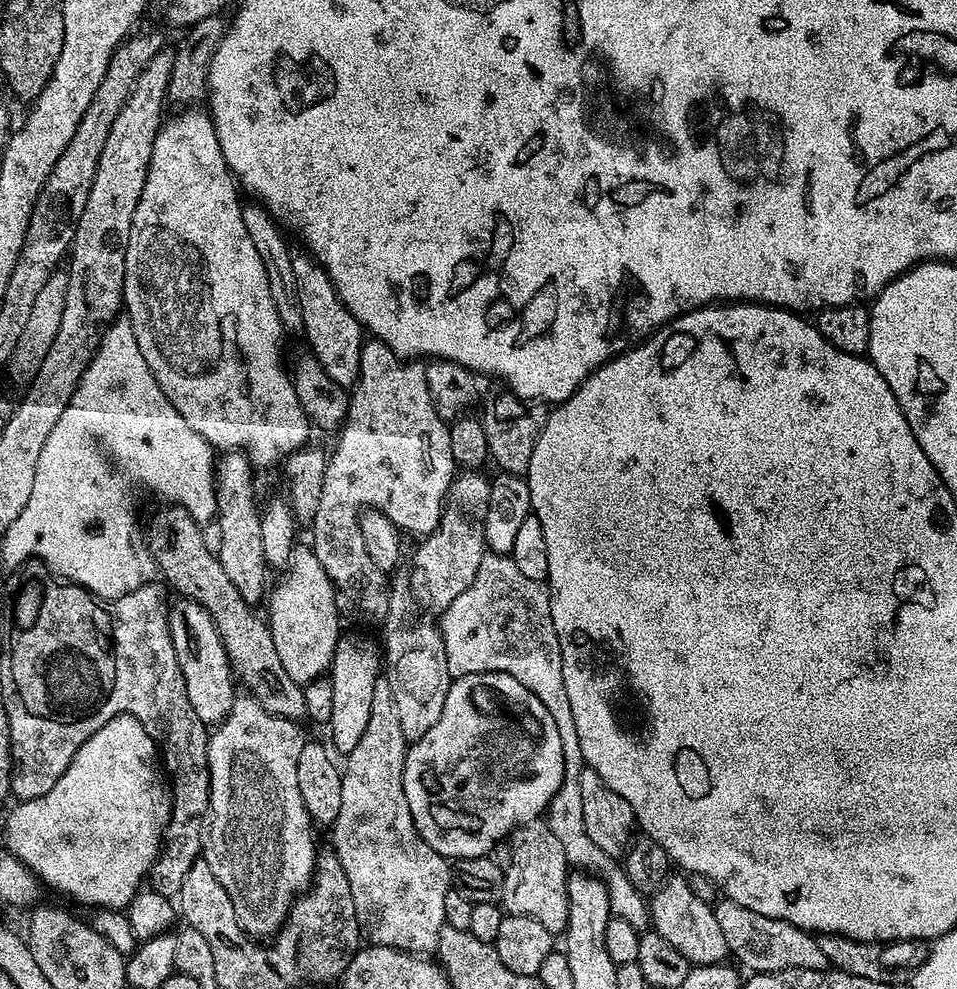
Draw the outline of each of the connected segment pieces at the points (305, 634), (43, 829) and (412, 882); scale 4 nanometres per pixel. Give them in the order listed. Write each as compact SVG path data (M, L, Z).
M296 546L282 575L284 577L277 584L275 581L267 597L266 623L272 631L274 647L278 649L278 659L286 674L303 686L329 671L335 644L342 633L342 617L336 606L336 587L326 570L322 570L322 562L318 562L311 547Z
M127 714L116 716L110 722L102 726L78 750L76 757L70 762L66 774L54 782L54 790L42 794L36 800L25 800L15 805L17 808L4 820L4 844L3 847L18 857L28 869L40 879L41 885L57 888L64 896L69 896L72 900L77 900L80 904L92 904L91 906L127 906L136 897L136 893L141 891L145 883L152 863L162 851L162 845L166 840L168 831L168 821L172 819L172 790L166 773L162 767L162 757L156 744L150 738L150 734L138 722L138 718Z
M380 678L374 686L370 722L358 746L342 764L342 810L338 810L338 818L330 825L330 844L336 849L342 870L346 870L346 878L350 878L350 895L354 898L354 914L358 914L361 933L374 944L400 948L403 952L432 954L436 952L444 925L446 894L453 887L454 872L445 856L432 849L414 826L404 789L404 756L408 749L402 726L398 726L394 694L387 679Z

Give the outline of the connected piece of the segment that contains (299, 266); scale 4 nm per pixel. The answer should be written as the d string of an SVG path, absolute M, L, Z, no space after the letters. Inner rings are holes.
M304 250L293 251L292 265L294 278L298 278L298 302L302 306L302 336L312 347L309 348L311 355L338 386L351 389L360 377L366 329L350 310L346 310L334 282L330 282L330 274L313 256Z

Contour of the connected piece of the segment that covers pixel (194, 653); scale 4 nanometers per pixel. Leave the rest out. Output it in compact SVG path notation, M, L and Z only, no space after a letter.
M180 598L177 601L177 604L171 605L168 625L174 654L178 658L178 666L186 682L186 698L190 698L194 714L198 714L198 718L202 718L206 726L215 726L228 717L232 705L236 702L238 688L234 683L234 673L228 664L228 655L222 646L222 638L210 614L206 614L203 606L195 600Z

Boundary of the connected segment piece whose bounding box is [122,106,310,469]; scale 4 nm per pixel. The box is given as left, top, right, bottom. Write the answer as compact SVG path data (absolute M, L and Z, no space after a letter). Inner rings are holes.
M192 106L187 110L181 111L184 112L181 116L169 115L161 123L160 133L154 138L154 154L150 158L150 166L146 174L146 186L142 186L142 198L138 198L138 210L134 210L134 222L130 226L130 246L126 246L126 274L124 275L124 298L122 304L126 310L128 307L126 318L132 324L134 338L138 342L138 350L142 350L142 358L146 358L146 366L150 366L158 386L162 386L162 394L166 394L166 398L172 403L174 410L178 410L178 414L182 414L182 418L186 418L186 426L190 426L190 430L194 430L194 434L202 434L202 438L206 438L206 442L211 444L213 449L239 450L252 461L257 469L268 468L271 464L277 463L276 465L279 465L290 453L298 451L299 448L305 447L309 443L308 432L310 433L310 425L308 416L304 413L302 402L298 402L298 394L292 385L289 369L287 367L284 369L284 356L280 353L280 343L286 339L286 333L284 327L280 325L278 310L274 310L274 298L270 298L270 282L266 282L266 266L262 262L262 258L258 258L258 253L254 250L254 241L250 239L250 230L246 230L246 222L242 222L242 199L240 200L241 193L238 191L238 181L228 169L228 163L222 154L222 146L218 146L218 134L212 125L211 115L203 107L201 108L200 106Z

